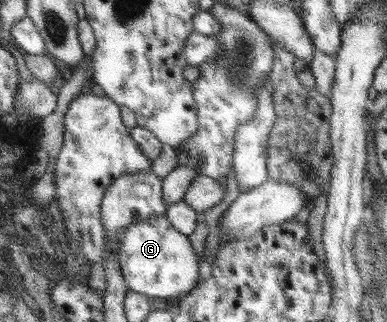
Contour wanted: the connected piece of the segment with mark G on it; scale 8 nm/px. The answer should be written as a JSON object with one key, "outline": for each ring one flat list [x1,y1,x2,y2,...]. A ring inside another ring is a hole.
{"outline":[[165,213,126,227,118,253,120,270,129,290,152,299,184,296,194,289,201,281,198,279,199,259,188,236,172,225]]}

